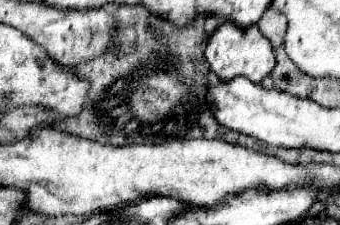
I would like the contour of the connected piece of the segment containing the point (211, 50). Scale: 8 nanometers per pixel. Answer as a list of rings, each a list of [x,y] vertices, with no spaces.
[[[225,22],[215,30],[215,34],[207,40],[205,58],[211,66],[211,70],[225,82],[233,80],[235,76],[245,76],[255,84],[261,84],[263,78],[275,68],[275,54],[269,38],[265,38],[257,26],[251,26],[247,30],[239,28],[233,22]]]

